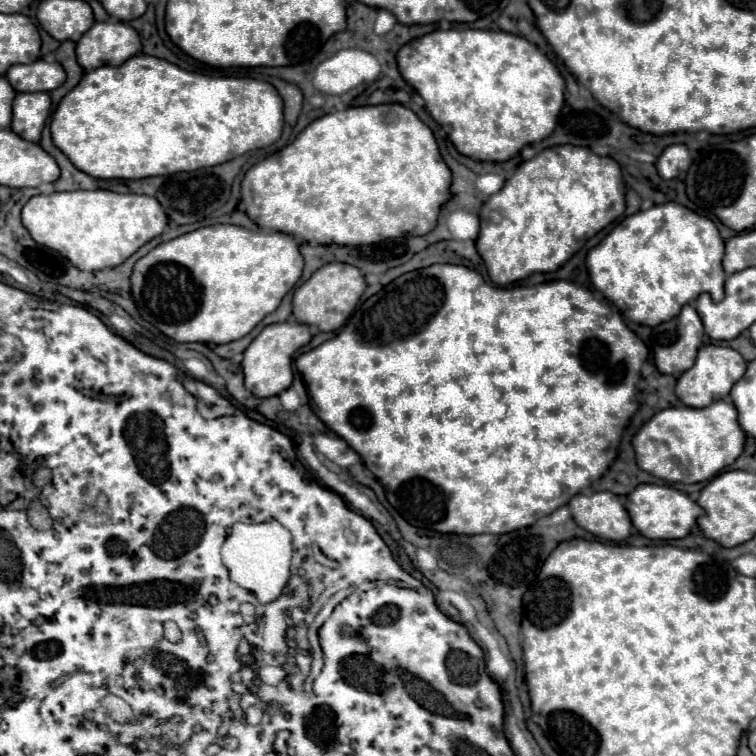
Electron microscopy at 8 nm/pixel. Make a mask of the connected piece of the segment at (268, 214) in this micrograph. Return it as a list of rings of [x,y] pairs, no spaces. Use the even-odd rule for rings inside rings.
[[[378,104],[378,106],[358,106],[358,108],[346,108],[334,114],[326,114],[312,124],[308,124],[298,138],[282,148],[280,152],[272,154],[270,158],[258,162],[252,166],[244,180],[242,180],[242,202],[246,206],[246,214],[252,222],[256,222],[262,230],[276,230],[284,234],[292,234],[302,242],[316,242],[316,244],[342,244],[342,246],[362,246],[362,244],[378,244],[380,240],[392,240],[402,236],[426,236],[436,228],[440,208],[452,198],[450,184],[452,184],[452,172],[444,164],[438,144],[434,140],[432,130],[406,106],[402,104]]]

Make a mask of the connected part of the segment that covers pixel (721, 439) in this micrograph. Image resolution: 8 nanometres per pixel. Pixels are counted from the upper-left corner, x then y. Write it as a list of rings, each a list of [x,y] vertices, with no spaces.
[[[712,402],[706,408],[676,406],[652,416],[634,436],[632,446],[642,470],[668,482],[706,482],[730,466],[744,450],[746,434],[736,420],[732,402]]]

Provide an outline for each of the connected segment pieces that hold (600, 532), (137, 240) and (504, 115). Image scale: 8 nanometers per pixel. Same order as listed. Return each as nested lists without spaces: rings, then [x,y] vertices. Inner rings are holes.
[[[594,492],[592,496],[576,494],[568,502],[568,508],[576,524],[598,538],[622,542],[630,536],[630,516],[620,504],[618,496],[612,492]]]
[[[78,190],[30,198],[22,208],[22,222],[38,244],[60,252],[76,268],[102,270],[122,264],[140,246],[160,236],[168,218],[152,196],[116,194],[110,190]]]
[[[434,30],[402,46],[396,54],[402,78],[424,98],[426,110],[446,130],[464,156],[506,162],[524,146],[548,138],[564,106],[564,78],[558,68],[526,38],[502,30]]]

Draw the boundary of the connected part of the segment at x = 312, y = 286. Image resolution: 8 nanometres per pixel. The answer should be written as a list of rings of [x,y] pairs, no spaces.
[[[342,262],[326,264],[320,270],[316,270],[312,278],[294,292],[294,300],[292,300],[294,318],[302,324],[320,328],[322,332],[334,332],[342,328],[344,322],[350,318],[364,290],[366,290],[366,280],[356,266],[342,264]]]

